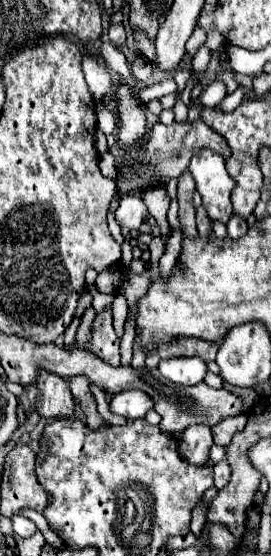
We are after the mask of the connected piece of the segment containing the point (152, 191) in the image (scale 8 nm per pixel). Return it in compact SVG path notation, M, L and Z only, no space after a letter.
M152 185L148 187L146 191L142 191L142 199L148 207L148 213L156 219L158 227L160 227L160 233L162 235L170 235L170 225L166 221L166 211L168 211L168 205L170 205L170 197L168 197L168 191L166 191L166 185Z

